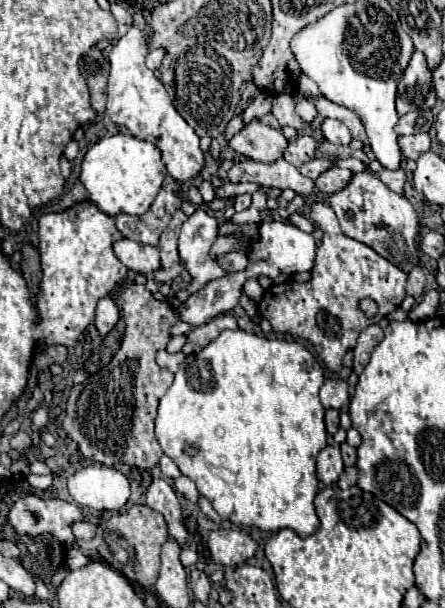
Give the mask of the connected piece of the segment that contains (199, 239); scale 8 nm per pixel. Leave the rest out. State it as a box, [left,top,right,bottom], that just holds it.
[179,207,227,295]

